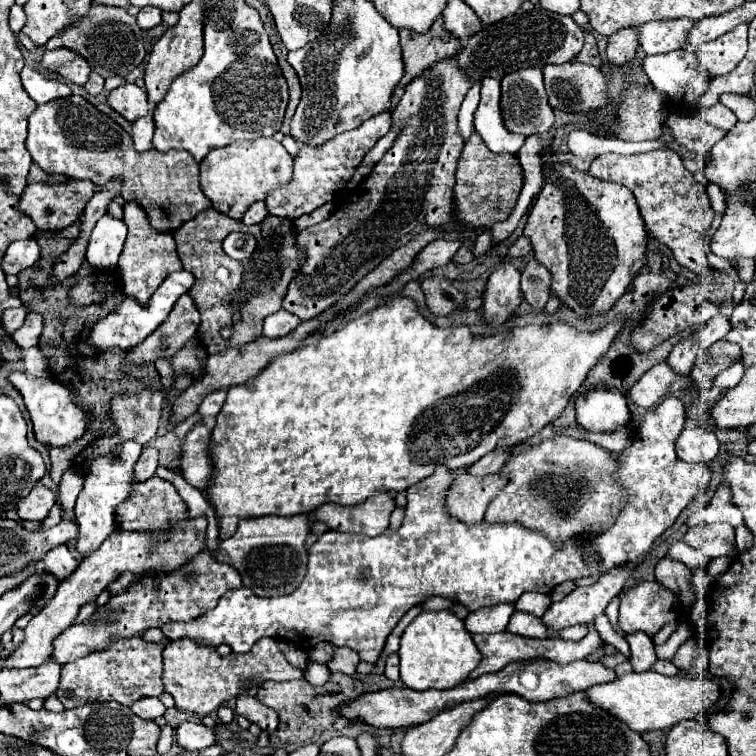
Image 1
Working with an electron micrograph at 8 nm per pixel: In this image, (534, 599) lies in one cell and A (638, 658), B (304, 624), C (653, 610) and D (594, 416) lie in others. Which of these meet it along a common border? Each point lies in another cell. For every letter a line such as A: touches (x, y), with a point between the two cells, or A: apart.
A: apart
B: touches (531, 591)
C: apart
D: apart

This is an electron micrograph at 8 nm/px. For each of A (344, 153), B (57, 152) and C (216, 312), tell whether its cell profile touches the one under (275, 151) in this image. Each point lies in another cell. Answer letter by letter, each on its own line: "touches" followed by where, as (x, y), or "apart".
A: touches (282, 184)
B: touches (200, 186)
C: touches (225, 213)

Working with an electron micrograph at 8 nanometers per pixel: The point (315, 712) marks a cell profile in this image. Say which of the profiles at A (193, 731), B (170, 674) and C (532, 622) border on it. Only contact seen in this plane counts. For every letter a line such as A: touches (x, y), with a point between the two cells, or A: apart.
A: apart
B: touches (280, 681)
C: apart

